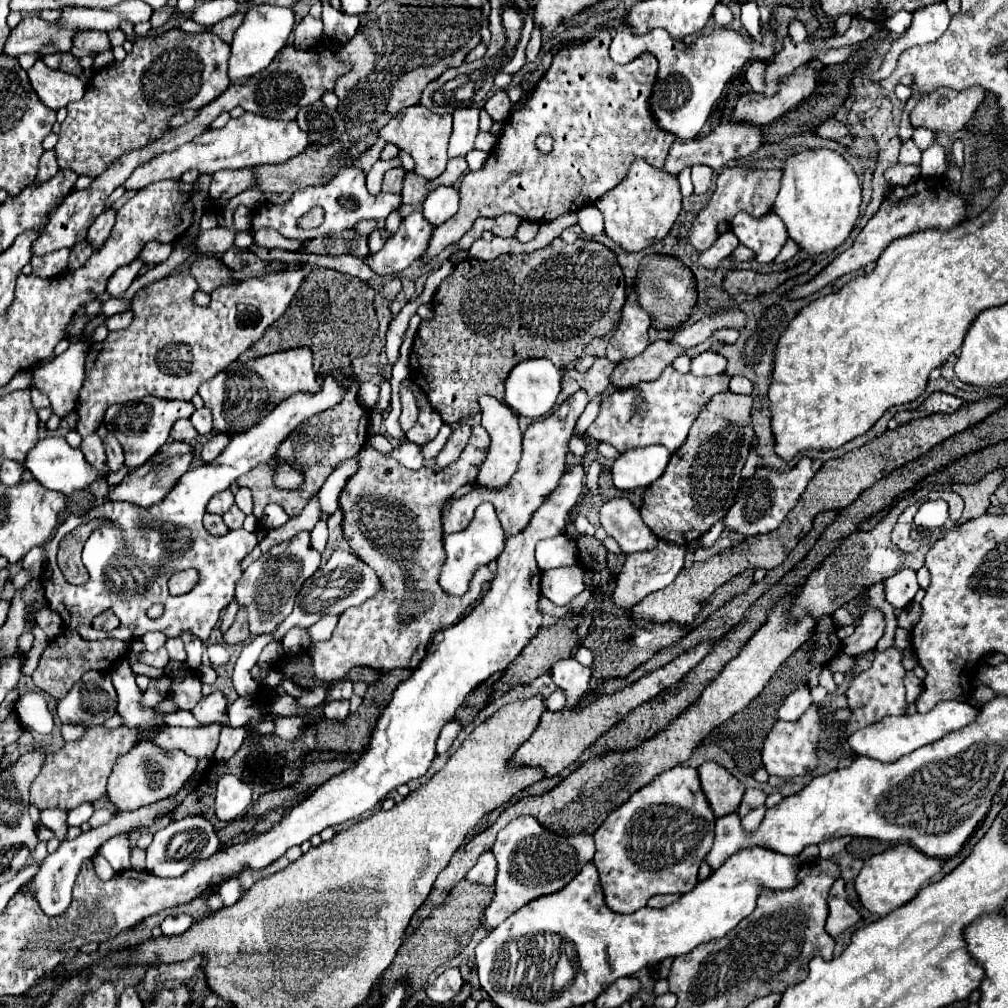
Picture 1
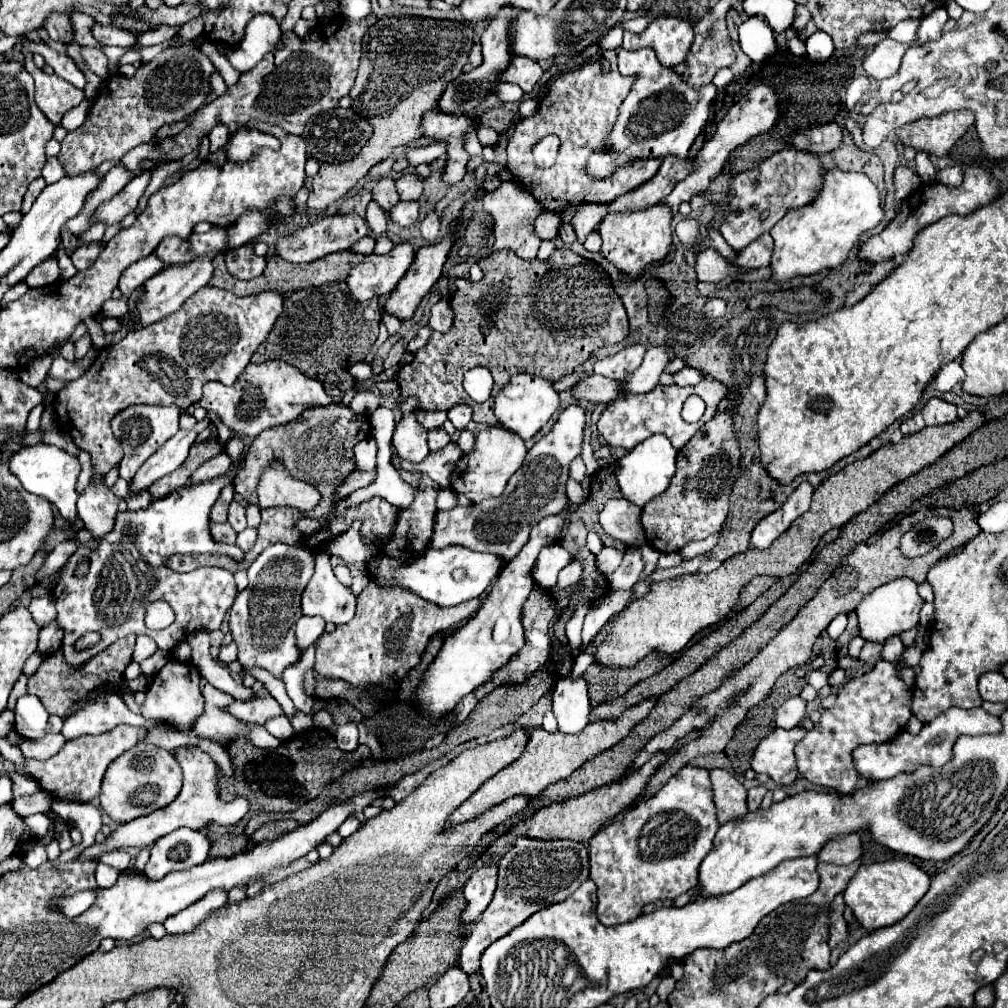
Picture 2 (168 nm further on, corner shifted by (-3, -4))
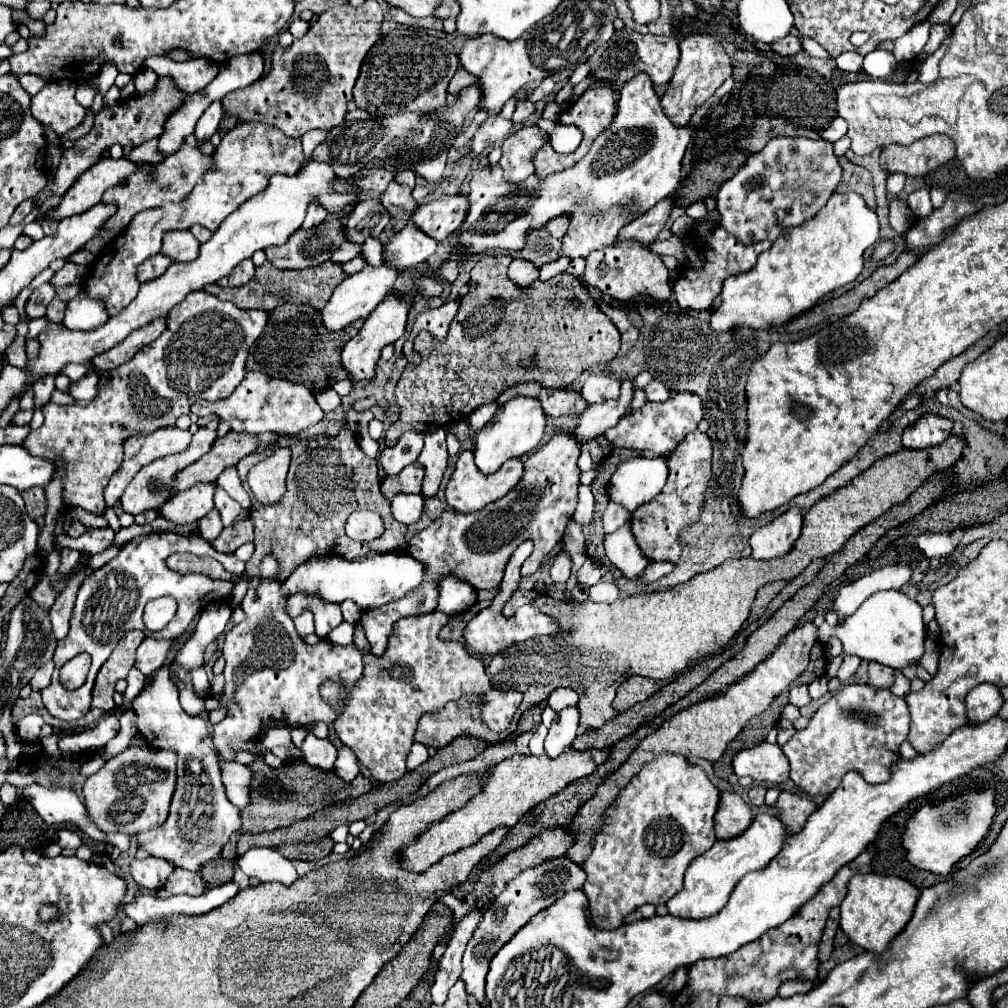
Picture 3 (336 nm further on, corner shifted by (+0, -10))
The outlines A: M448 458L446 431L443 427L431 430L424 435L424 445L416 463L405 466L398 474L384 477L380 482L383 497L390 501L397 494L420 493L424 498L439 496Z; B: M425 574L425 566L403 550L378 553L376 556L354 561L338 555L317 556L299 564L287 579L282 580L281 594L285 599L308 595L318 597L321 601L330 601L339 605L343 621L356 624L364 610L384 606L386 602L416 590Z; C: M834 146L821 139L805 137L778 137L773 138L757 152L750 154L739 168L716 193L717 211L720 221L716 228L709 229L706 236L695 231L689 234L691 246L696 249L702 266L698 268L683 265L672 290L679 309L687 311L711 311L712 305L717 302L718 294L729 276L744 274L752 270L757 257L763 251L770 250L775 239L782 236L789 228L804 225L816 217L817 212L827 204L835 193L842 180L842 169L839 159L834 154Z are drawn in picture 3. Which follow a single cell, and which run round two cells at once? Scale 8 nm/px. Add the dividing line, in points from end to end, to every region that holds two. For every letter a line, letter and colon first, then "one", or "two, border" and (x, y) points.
A: two, border (415, 463), (423, 471), (420, 492)
B: two, border (338, 604), (342, 600), (351, 599), (363, 610)
C: two, border (718, 224), (735, 238), (747, 244), (764, 239), (771, 243)

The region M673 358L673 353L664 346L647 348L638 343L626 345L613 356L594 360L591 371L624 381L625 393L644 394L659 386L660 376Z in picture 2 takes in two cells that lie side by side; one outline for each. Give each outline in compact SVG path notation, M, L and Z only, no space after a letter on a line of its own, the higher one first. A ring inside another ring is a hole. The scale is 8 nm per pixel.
M643 344L626 345L613 356L594 360L591 371L612 380L626 381L642 365L647 347Z
M664 346L647 348L642 365L624 381L624 391L629 394L644 394L659 386L660 376L672 362L673 353Z

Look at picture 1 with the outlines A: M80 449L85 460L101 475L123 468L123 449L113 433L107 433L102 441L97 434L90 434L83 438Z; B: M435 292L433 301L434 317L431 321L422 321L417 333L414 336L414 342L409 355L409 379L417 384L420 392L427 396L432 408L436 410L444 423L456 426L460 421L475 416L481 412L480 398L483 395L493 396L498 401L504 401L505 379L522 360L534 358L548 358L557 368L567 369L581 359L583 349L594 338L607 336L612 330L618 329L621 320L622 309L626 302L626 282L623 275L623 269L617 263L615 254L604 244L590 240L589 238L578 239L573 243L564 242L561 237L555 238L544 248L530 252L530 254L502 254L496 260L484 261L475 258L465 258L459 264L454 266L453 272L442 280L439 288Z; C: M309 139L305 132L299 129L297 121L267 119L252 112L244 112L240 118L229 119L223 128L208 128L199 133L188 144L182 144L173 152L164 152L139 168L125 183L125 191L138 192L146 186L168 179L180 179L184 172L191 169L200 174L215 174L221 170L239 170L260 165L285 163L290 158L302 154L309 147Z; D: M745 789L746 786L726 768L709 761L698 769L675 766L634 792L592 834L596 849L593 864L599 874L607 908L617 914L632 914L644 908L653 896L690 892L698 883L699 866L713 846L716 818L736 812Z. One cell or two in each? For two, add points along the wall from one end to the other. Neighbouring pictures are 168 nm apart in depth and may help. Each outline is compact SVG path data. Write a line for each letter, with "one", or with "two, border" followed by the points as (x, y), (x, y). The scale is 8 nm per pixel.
A: two, border (102, 440), (107, 468), (110, 471)
B: one
C: one
D: two, border (698, 769), (702, 792), (716, 817)

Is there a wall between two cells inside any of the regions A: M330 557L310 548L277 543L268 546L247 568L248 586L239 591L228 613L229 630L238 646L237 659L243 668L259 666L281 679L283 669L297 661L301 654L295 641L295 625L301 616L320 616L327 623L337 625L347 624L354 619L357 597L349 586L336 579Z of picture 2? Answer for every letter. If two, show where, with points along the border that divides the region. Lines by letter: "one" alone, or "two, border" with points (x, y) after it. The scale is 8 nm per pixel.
A: two, border (317, 552), (313, 573), (300, 596), (300, 609), (303, 614)

